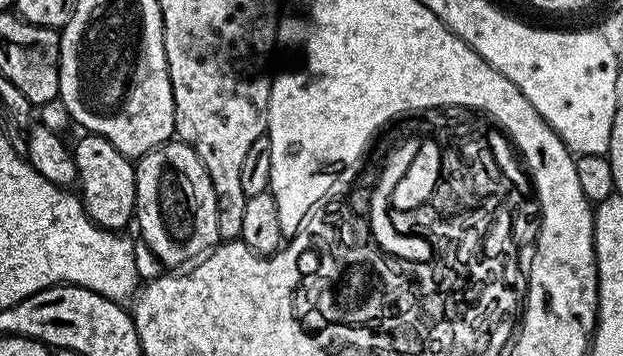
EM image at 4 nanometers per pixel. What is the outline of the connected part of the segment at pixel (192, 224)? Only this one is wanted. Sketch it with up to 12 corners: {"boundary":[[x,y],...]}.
{"boundary":[[179,139],[135,162],[136,216],[164,267],[221,240],[214,183]]}

